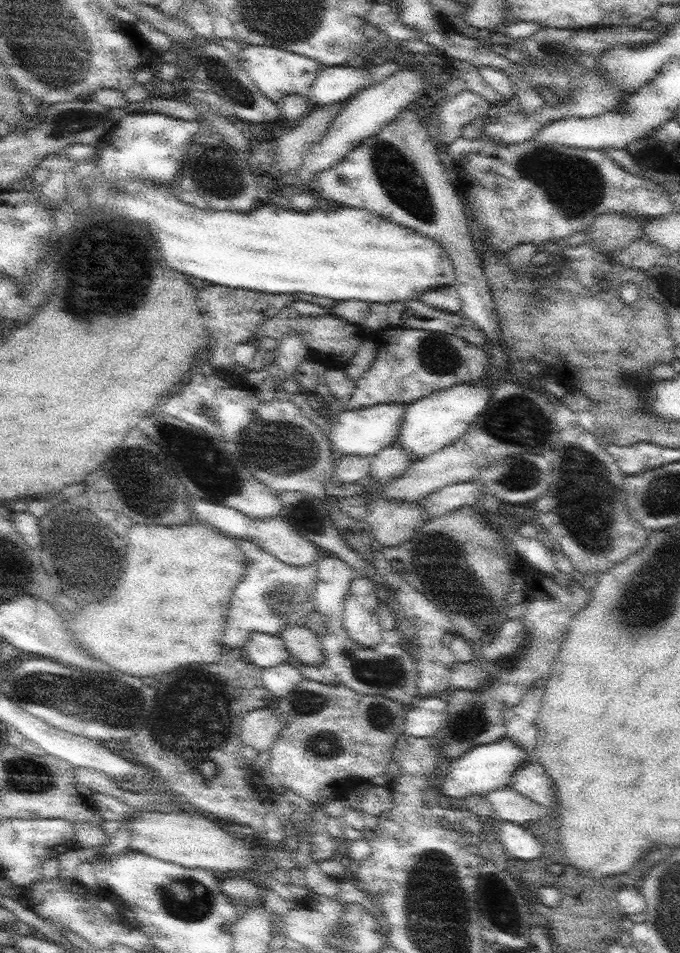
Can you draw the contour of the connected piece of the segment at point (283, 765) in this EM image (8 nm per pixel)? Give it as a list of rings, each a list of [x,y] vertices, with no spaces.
[[[302,679],[286,697],[276,700],[285,727],[271,748],[269,770],[283,788],[312,804],[311,857],[320,864],[337,857],[337,843],[328,828],[326,802],[345,796],[388,770],[395,741],[405,729],[408,706],[382,695],[356,693],[345,684],[324,684]]]

